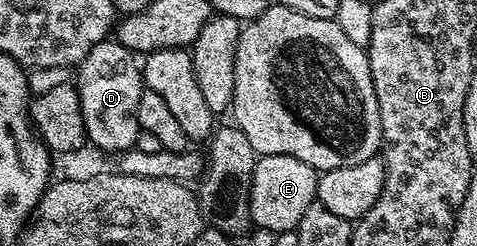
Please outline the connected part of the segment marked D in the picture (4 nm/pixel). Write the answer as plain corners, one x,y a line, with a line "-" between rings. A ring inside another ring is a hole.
116,40
95,44
95,48
91,48
76,67
75,85
81,98
81,115
88,141
94,142
101,150
112,152
134,149
137,133
142,130
137,113
143,89
143,70
134,51

